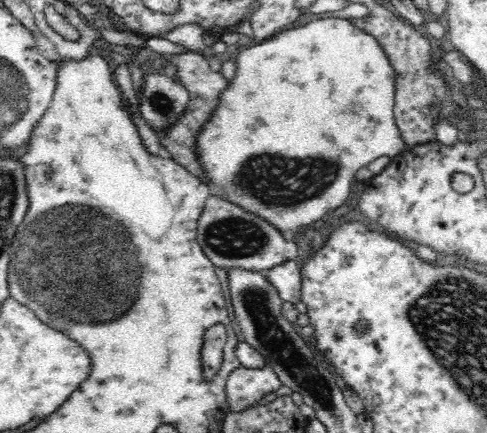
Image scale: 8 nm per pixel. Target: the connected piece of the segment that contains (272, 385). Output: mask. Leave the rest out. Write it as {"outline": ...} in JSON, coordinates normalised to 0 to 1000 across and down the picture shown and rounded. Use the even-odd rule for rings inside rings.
{"outline":[[[493,848],[476,857],[464,880],[466,952],[491,956],[526,933],[546,908],[567,903],[579,889],[571,866],[552,848],[542,852]]]}

